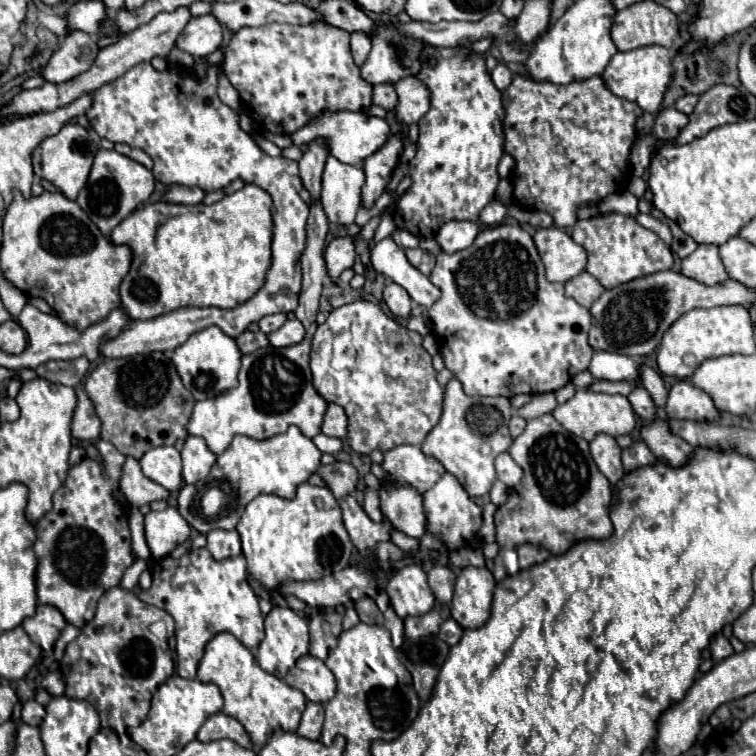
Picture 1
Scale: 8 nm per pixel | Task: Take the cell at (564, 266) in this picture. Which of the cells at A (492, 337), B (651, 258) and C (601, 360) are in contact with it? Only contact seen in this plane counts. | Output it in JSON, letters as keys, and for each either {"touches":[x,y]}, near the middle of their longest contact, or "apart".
{"A":{"touches":[543,263]},"B":{"touches":[582,246]},"C":"apart"}

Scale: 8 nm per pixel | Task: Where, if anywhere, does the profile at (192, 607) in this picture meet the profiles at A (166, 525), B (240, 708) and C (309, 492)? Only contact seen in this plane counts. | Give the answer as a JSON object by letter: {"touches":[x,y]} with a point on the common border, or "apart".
{"A":{"touches":[160,558]},"B":{"touches":[213,637]},"C":{"touches":[245,563]}}

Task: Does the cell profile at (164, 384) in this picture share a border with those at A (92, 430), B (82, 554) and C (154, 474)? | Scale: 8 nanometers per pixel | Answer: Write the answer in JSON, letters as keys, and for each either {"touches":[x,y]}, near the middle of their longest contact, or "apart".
{"A":{"touches":[94,408]},"B":{"touches":[114,446]},"C":{"touches":[155,447]}}

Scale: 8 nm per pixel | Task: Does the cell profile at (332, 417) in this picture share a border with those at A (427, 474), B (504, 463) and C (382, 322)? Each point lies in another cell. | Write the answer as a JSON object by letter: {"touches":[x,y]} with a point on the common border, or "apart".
{"A":"apart","B":"apart","C":{"touches":[346,416]}}

